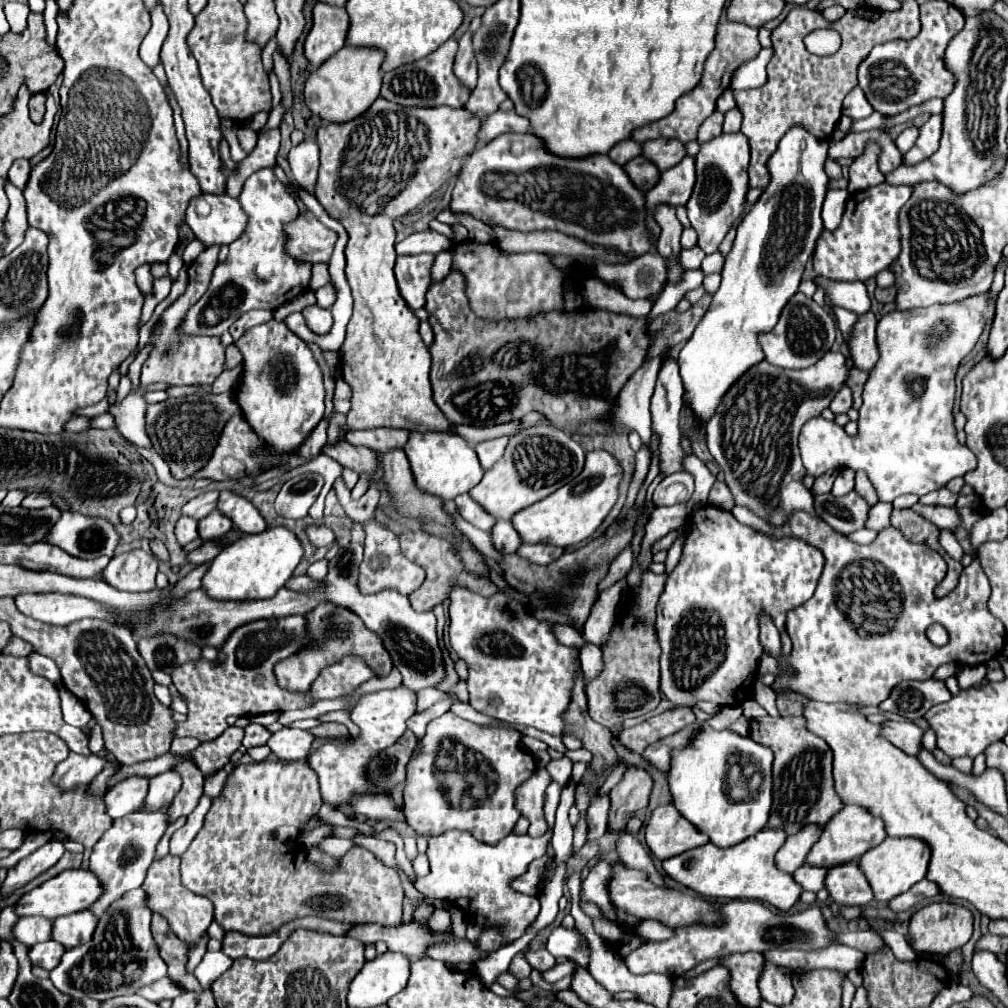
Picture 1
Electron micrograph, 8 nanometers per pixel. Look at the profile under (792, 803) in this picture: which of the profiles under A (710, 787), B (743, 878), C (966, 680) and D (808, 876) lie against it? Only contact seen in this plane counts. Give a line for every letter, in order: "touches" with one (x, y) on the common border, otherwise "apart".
A: touches (772, 774)
B: touches (778, 827)
C: apart
D: apart

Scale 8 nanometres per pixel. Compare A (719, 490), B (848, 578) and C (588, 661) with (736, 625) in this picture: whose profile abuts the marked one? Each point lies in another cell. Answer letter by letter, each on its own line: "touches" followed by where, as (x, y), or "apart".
A: touches (719, 506)
B: touches (788, 536)
C: apart

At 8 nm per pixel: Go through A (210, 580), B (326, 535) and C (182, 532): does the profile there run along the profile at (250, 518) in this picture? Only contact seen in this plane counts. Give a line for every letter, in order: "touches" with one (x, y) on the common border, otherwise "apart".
A: touches (257, 532)
B: apart
C: apart

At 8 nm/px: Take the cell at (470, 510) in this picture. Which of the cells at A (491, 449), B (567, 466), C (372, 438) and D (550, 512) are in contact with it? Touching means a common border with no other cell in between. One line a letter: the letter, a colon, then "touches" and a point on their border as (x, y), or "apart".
A: apart
B: touches (482, 506)
C: apart
D: apart

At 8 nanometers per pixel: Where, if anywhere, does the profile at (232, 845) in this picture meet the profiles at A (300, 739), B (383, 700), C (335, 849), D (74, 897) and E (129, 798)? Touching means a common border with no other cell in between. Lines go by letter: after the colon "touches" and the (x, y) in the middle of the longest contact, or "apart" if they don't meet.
A: touches (291, 760)
B: touches (317, 779)
C: touches (347, 850)
D: apart
E: apart

